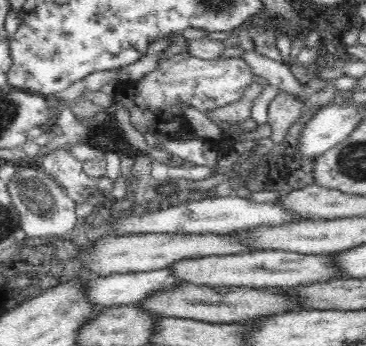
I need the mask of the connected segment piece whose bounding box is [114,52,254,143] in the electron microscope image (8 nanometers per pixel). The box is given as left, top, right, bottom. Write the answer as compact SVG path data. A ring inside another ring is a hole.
M184 52L160 59L154 70L141 79L129 85L120 85L114 98L127 107L132 126L140 133L151 134L158 143L165 140L180 142L192 130L180 109L182 104L190 104L198 112L210 112L238 102L253 82L254 71L242 57L206 60Z

